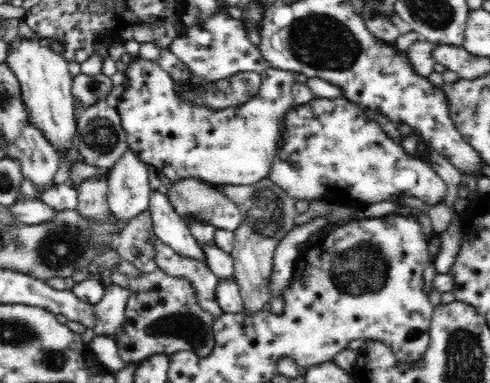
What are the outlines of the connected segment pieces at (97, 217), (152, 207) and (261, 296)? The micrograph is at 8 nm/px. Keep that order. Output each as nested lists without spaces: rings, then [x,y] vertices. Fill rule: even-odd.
[[[91,177],[82,181],[77,187],[78,202],[76,210],[84,218],[95,222],[108,220],[109,204],[107,203],[107,177]]]
[[[163,189],[151,191],[147,210],[150,211],[154,233],[163,244],[177,254],[203,260],[206,264],[206,255],[200,247],[200,242],[196,241],[184,219],[174,211]]]
[[[264,178],[248,186],[224,185],[221,189],[242,211],[241,226],[234,231],[234,249],[231,258],[235,269],[234,280],[244,301],[243,314],[251,316],[261,311],[272,299],[270,276],[274,272],[272,271],[274,252],[282,242],[282,238],[290,234],[290,230],[297,225],[297,222],[294,222],[297,215],[295,207],[297,200],[288,196],[288,193],[274,184],[270,178]]]

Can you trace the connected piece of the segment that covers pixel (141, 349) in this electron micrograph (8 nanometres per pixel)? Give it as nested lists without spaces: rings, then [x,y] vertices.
[[[122,261],[116,270],[126,275],[130,284],[126,322],[115,344],[123,361],[138,364],[153,354],[164,353],[170,356],[178,351],[192,351],[205,357],[212,352],[215,345],[213,324],[216,317],[196,303],[196,293],[188,279],[168,276],[158,268],[151,274],[143,274],[126,261]]]

